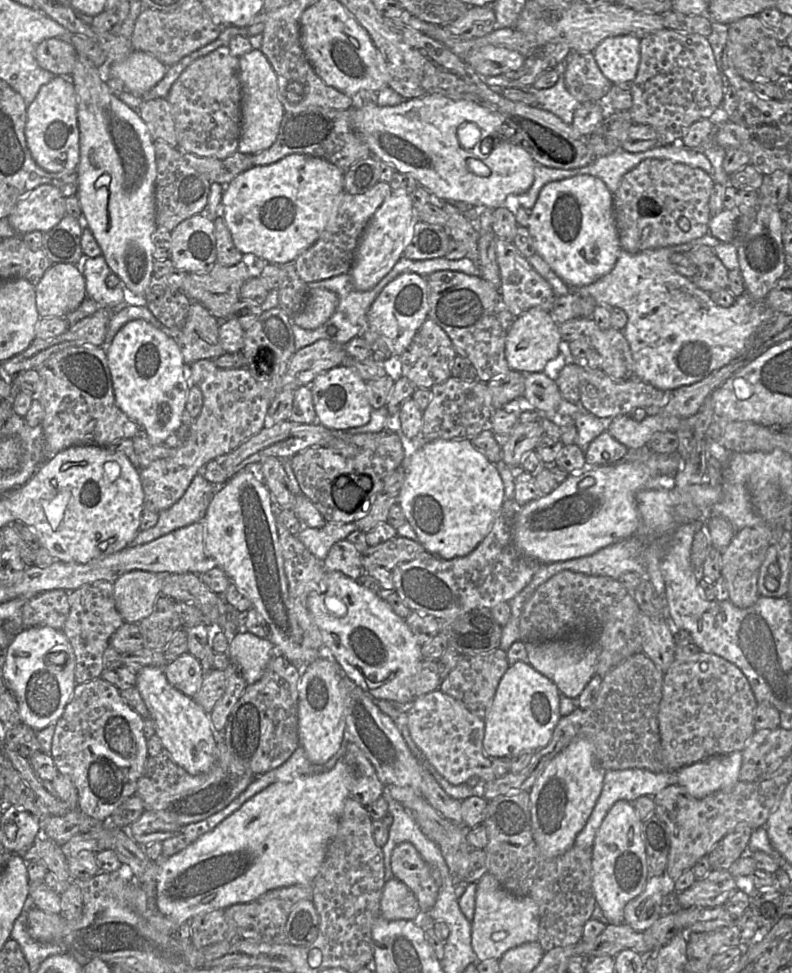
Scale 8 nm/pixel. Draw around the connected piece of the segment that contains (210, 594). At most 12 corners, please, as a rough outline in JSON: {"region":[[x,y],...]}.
{"region":[[174,573],[161,595],[190,602],[224,633],[237,633],[246,614],[197,574]]}

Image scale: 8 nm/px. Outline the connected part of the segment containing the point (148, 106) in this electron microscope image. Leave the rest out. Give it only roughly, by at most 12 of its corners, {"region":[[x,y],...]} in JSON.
{"region":[[166,98],[142,100],[139,115],[154,140],[178,146]]}

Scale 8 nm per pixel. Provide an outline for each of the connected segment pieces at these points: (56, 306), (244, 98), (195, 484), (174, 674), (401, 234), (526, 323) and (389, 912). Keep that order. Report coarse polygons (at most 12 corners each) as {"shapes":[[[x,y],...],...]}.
{"shapes":[[[53,264],[35,287],[41,318],[86,298],[81,266]],[[264,53],[238,60],[237,151],[273,145],[285,112]],[[196,474],[183,496],[139,531],[142,545],[202,521],[217,487]],[[186,652],[163,668],[174,688],[191,698],[203,679],[199,659]],[[393,193],[367,223],[349,272],[373,289],[412,241],[408,193]],[[531,308],[515,318],[505,344],[511,370],[552,372],[573,362],[559,325]],[[396,878],[385,882],[380,916],[418,923],[417,898]]]}

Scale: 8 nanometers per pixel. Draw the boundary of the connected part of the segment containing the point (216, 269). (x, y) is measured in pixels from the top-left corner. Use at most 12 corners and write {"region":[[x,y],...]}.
{"region":[[216,262],[188,273],[183,292],[222,321],[250,270]]}

